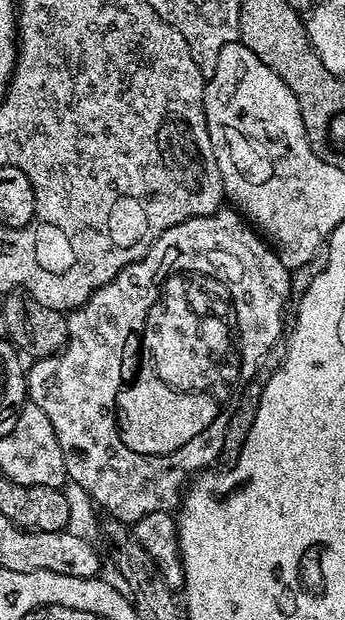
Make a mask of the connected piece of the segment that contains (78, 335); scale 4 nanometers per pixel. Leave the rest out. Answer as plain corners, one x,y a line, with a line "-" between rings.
220,209
212,215
186,219
156,235
153,246
136,263
122,267
117,277
96,287
83,306
67,315
67,344
63,350
45,359
35,359
32,367
28,366
25,371
27,398
37,405
37,409
45,412
49,421
53,421
53,433
57,433
57,441
65,457
68,480
85,489
96,508
103,510
104,507
110,518
120,519
128,525
138,523
151,511
155,511
155,495
147,495
147,491
143,491
143,487
147,487
147,463
143,463
143,459
135,459
131,451
123,451
123,443
115,439
115,427
111,427
111,395
119,396
125,386
123,370
127,363
136,362
133,355
135,331
143,321
143,315
157,301
165,277
169,277
179,267
203,267
203,271
217,271
223,275
223,279
227,279
227,283
231,283
235,303
238,303
239,323
243,328
243,380
246,383
255,379
255,370
265,353
269,353
269,349
284,334
283,310
287,307
287,299
292,298
291,271
281,265
278,254
252,230
248,220
238,210
227,210

